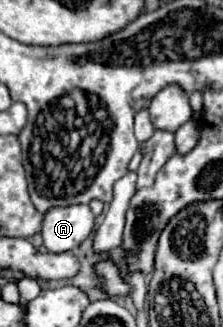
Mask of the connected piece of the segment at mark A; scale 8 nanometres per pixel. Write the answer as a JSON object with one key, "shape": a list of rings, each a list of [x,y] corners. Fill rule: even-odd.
{"shape":[[[87,204],[51,208],[41,226],[43,244],[49,252],[75,250],[91,234],[93,224],[95,216]]]}

